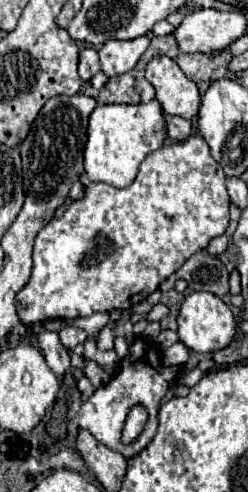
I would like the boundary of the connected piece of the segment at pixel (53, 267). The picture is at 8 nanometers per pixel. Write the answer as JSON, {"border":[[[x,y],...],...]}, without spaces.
{"border":[[[190,135],[178,143],[164,143],[158,151],[146,155],[132,185],[116,189],[106,183],[86,185],[82,199],[72,201],[62,217],[52,219],[40,229],[32,253],[32,277],[16,295],[16,307],[22,323],[42,323],[48,319],[90,317],[98,311],[128,311],[144,301],[164,283],[182,263],[208,247],[214,237],[226,233],[230,223],[230,197],[224,183],[224,171],[212,157],[208,143],[200,135]]]}

